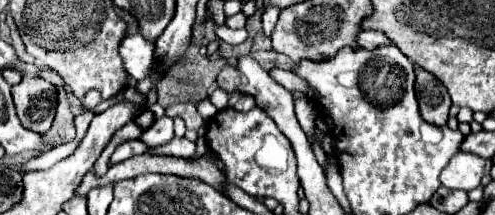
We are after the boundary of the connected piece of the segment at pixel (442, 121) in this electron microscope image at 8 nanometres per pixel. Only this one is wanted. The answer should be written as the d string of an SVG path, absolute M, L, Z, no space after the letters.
M415 66L415 72L417 72L415 86L417 86L421 118L435 126L447 126L451 108L451 98L447 94L447 88L427 70Z

